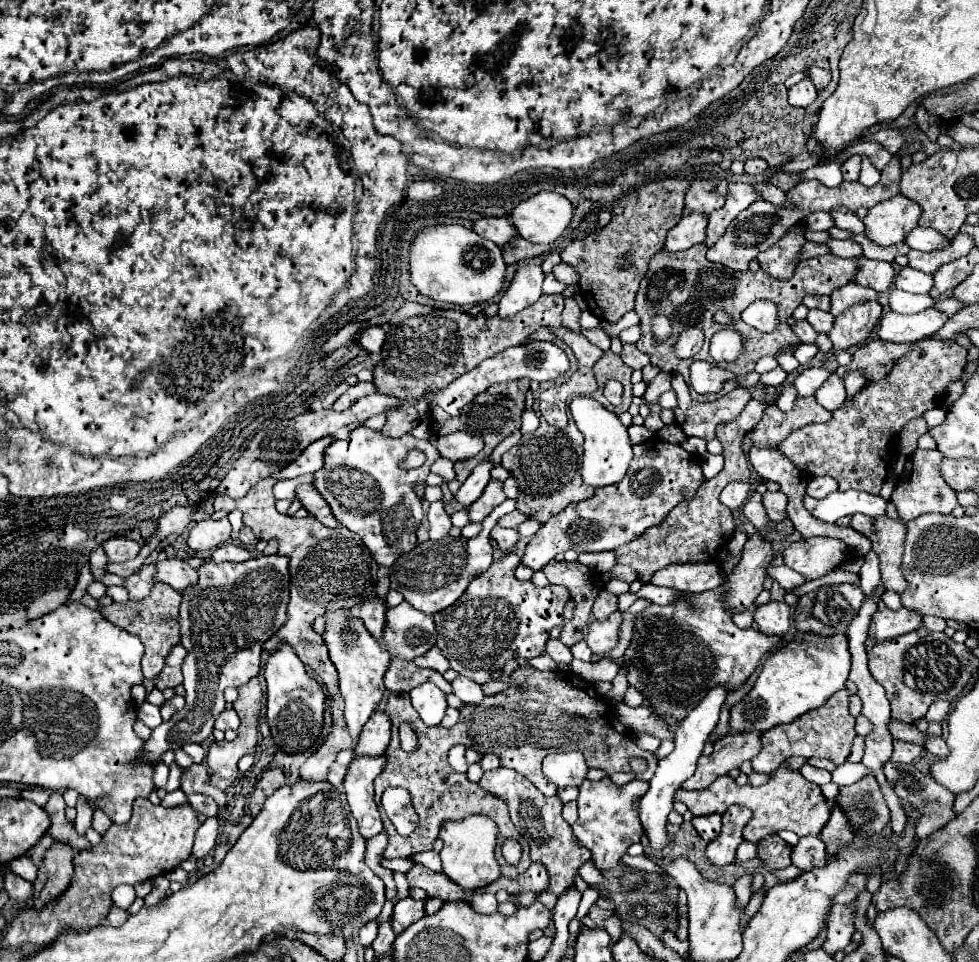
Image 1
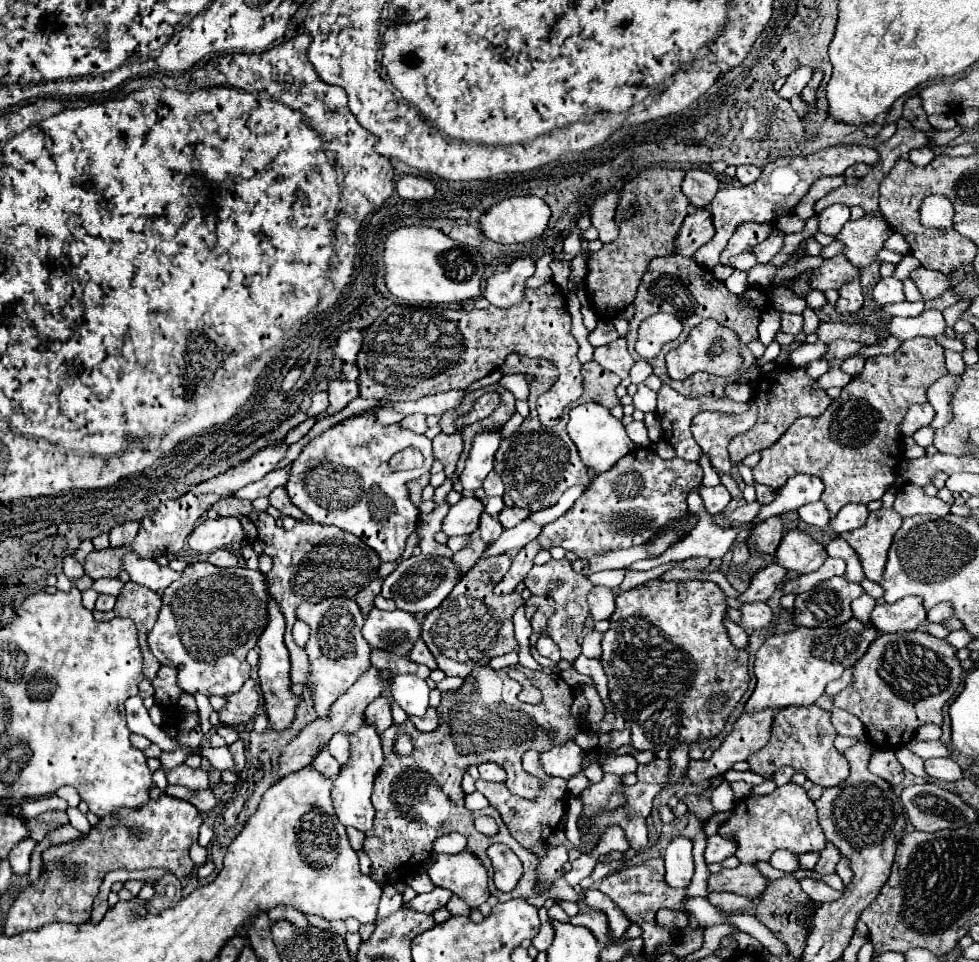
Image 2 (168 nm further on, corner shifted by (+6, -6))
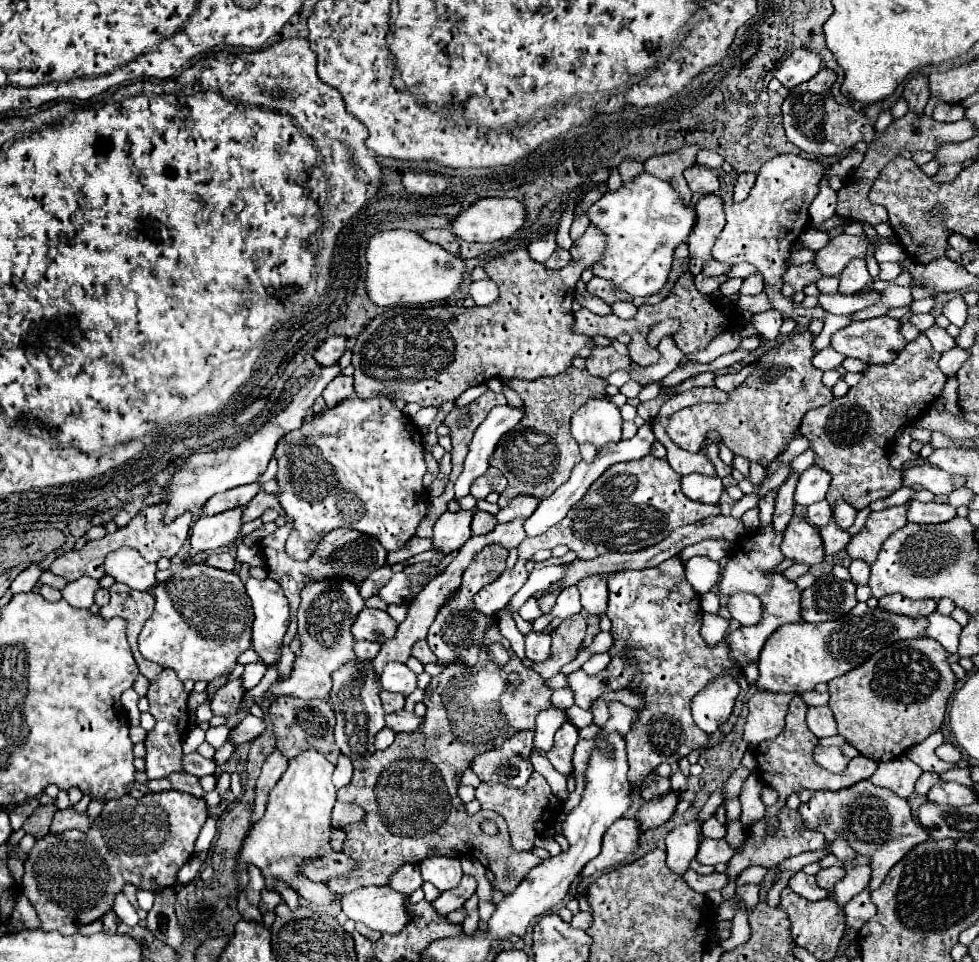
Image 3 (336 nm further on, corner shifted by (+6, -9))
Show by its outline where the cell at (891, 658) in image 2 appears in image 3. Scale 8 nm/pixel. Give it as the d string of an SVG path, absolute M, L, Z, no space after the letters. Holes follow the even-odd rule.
M928 636L898 640L870 656L862 666L830 680L828 706L838 720L838 734L862 756L888 762L940 730L946 702L956 686L956 676L946 658L948 652L942 644Z

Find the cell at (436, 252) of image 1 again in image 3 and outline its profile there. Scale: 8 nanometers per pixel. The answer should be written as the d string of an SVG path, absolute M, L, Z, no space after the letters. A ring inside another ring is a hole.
M386 230L370 238L366 248L368 272L366 290L378 306L426 306L450 298L460 290L466 262L458 254L446 252L442 246L424 240L412 230Z

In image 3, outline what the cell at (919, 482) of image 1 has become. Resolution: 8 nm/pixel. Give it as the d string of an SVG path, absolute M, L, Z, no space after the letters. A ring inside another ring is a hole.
M912 500L908 504L908 522L940 524L944 520L952 520L954 516L956 516L956 508L952 508L950 504L918 502L918 500Z

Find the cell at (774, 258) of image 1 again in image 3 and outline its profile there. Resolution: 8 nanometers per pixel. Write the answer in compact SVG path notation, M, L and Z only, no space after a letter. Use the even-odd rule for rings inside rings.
M712 260L702 268L702 274L706 274L706 276L720 276L720 274L728 274L728 272L730 272L730 264L720 264L718 260Z

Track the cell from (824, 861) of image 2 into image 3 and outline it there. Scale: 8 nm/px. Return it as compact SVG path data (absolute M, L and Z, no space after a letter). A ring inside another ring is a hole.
M830 866L830 868L822 868L822 870L816 874L816 880L818 880L818 884L820 884L824 890L832 892L834 884L836 884L840 878L844 878L844 874L846 874L846 870L842 870L840 866Z

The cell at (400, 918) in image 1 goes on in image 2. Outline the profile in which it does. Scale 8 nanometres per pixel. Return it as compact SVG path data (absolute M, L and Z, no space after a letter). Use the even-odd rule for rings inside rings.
M436 887L434 891L430 893L420 893L416 895L410 903L406 903L410 909L416 909L416 911L422 911L422 913L434 913L436 909L444 907L448 901L450 901L452 893L446 891L446 889L440 889Z

